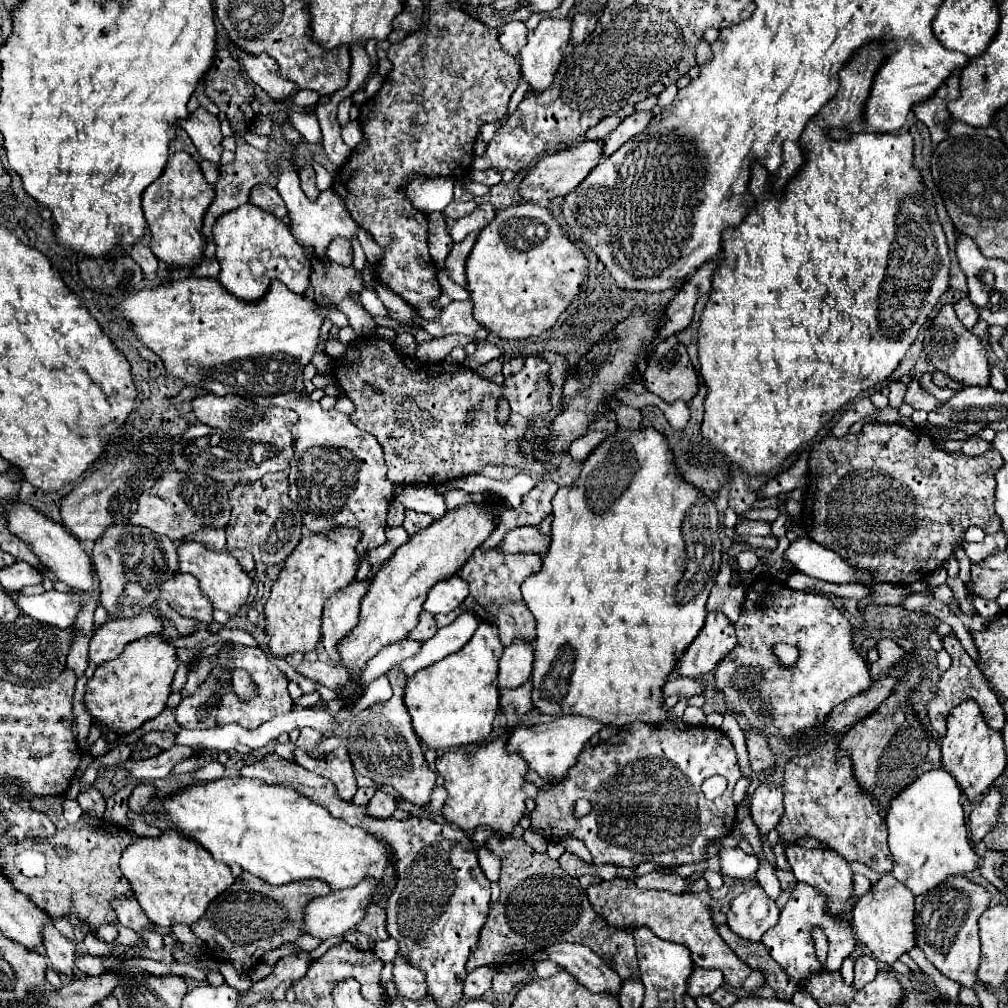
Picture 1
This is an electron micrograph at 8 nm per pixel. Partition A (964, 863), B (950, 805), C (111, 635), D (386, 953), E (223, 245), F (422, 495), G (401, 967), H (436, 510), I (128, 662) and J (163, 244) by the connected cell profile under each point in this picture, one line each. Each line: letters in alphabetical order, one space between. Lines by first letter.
A B
C
D
E
F H
G
I
J

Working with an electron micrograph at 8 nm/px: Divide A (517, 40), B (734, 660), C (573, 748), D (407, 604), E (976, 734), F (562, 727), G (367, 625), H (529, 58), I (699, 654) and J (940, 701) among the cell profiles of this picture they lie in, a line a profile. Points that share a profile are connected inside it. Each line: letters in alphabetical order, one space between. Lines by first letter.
A
B
C F
D G
E
H
I
J

